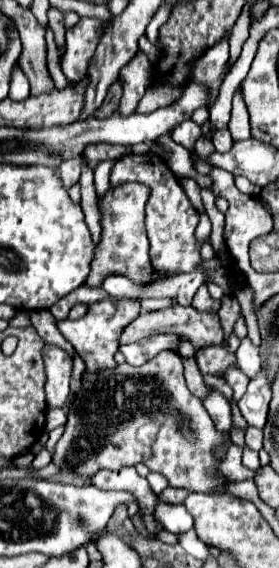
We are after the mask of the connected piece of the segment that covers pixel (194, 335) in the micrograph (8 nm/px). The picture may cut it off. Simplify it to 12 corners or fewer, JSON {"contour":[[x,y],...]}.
{"contour":[[192,306],[140,314],[120,334],[132,344],[178,334],[194,350],[222,344],[218,314]]}

